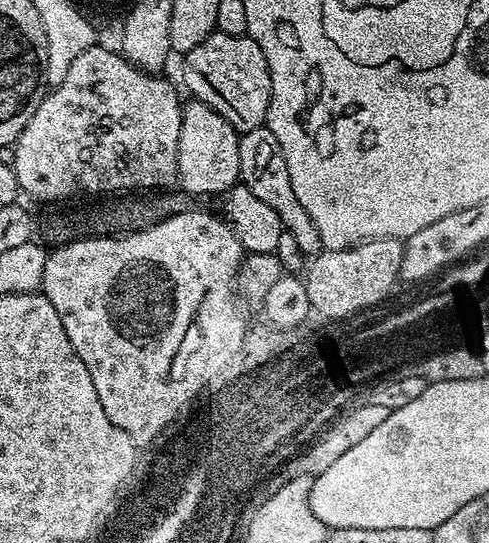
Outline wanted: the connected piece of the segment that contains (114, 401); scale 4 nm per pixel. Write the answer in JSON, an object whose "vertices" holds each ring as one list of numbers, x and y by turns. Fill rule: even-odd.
{"vertices":[[195,209,192,211,185,211,179,215,173,215,171,219,165,219,163,223,158,223,152,229,144,229,143,231,131,231,124,235,117,237,87,237,85,239,72,239,68,243,55,246,53,250,47,254,46,264,44,265,43,279,40,286,41,294,48,297,48,301,52,301,52,309,56,309,56,313,60,313,60,325,64,325,64,333,68,333,68,341,72,341,72,349,76,349,76,353,80,357,80,361,84,361,84,369,88,369,88,373,92,373,92,385,96,385,96,393,100,397,100,405,104,405,104,413,108,413,108,421,112,421,112,425,116,425,120,429,126,427,126,430,131,430,131,434,137,436,138,440,150,439,154,432,162,427,163,423,170,420,171,416,182,407,183,403,191,400,192,397,200,395,203,383,206,379,210,379,211,375,218,372,220,369,230,367,233,364,233,359,237,357,238,350,242,347,242,342,246,339,246,319,242,316,242,311,238,308,240,304,239,296,236,294,236,280,238,277,238,268,242,266,244,260,244,252,242,250,242,242,236,237,236,233,230,228,230,224,226,222,225,218,214,215,209,215,206,211]]}

